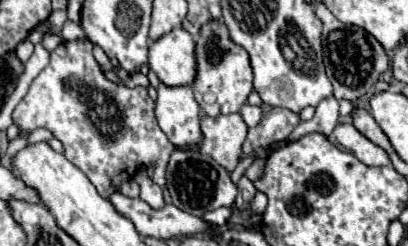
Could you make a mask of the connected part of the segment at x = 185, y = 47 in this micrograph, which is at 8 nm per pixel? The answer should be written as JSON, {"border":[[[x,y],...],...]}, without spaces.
{"border":[[[173,29],[149,47],[149,67],[167,87],[193,85],[197,75],[195,41],[185,29]]]}

